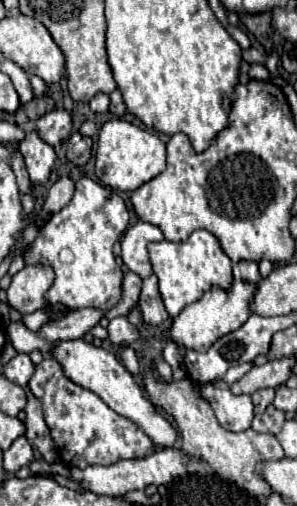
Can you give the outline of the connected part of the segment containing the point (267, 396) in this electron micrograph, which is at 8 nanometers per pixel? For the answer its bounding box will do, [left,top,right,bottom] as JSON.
[252,389,274,413]

